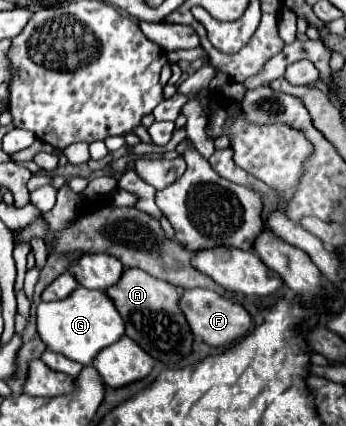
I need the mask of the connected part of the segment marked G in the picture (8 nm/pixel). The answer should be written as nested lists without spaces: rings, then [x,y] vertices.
[[[79,285],[67,299],[41,303],[37,307],[37,331],[51,351],[57,351],[85,367],[101,349],[117,343],[117,339],[125,335],[125,323],[105,291],[91,291]]]

